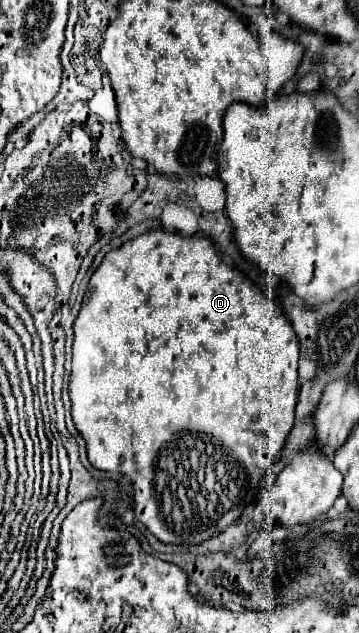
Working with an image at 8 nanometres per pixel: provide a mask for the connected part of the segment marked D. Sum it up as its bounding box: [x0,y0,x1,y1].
[70,228,300,544]

